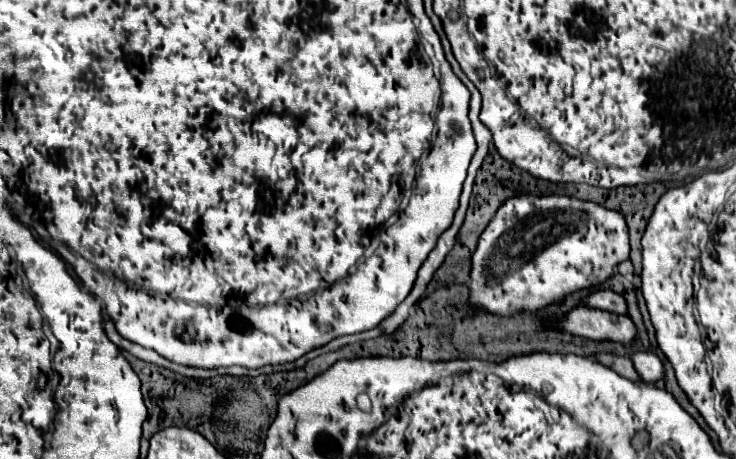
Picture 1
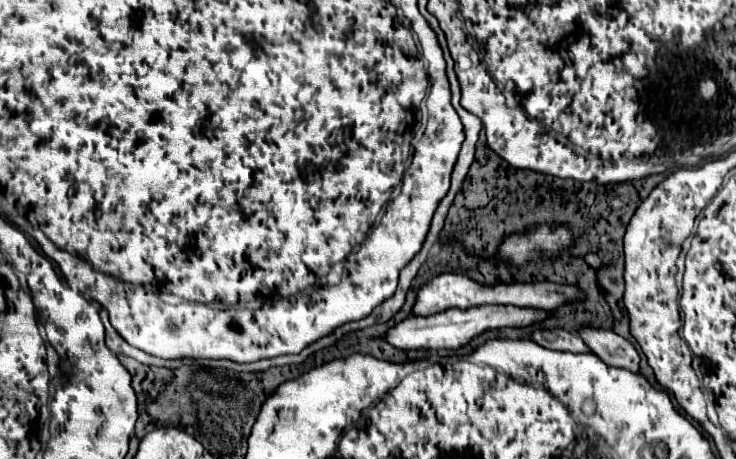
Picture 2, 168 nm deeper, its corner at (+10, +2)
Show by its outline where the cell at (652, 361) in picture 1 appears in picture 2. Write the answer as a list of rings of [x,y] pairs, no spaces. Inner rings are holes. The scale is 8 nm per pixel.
[[[582,328],[580,336],[590,346],[590,350],[598,358],[602,358],[608,366],[638,372],[640,354],[626,338],[618,336],[612,330],[596,330],[596,328]]]

